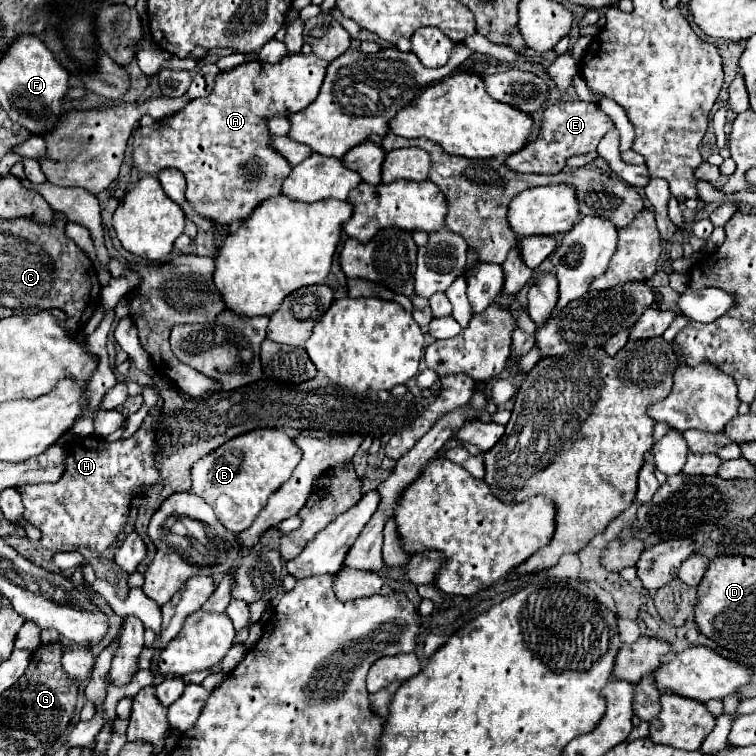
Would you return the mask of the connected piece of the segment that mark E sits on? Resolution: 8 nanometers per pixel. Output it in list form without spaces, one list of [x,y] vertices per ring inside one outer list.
[[[558,102],[544,110],[542,132],[536,140],[532,140],[526,148],[506,158],[506,166],[512,172],[526,174],[558,174],[564,170],[566,160],[574,154],[590,154],[596,152],[598,140],[614,128],[612,118],[600,108],[596,102]]]

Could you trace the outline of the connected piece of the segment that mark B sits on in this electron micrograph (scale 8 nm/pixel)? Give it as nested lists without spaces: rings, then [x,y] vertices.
[[[262,428],[222,444],[192,468],[192,492],[204,498],[220,522],[234,532],[250,528],[260,510],[268,504],[268,498],[292,476],[302,458],[302,450],[284,430]]]

